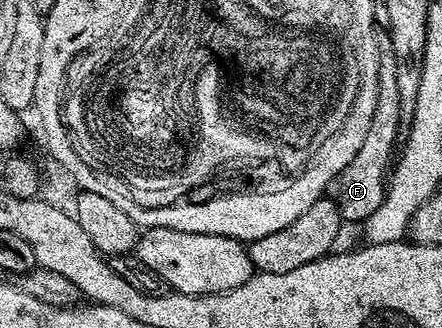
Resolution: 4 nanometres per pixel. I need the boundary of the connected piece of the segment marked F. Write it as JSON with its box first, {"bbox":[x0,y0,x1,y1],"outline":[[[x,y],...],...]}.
{"bbox":[327,29,403,224],"outline":[[[378,29],[375,44],[379,48],[379,96],[375,96],[375,112],[371,116],[369,129],[363,136],[363,145],[359,153],[351,159],[351,164],[335,176],[327,194],[338,208],[342,223],[357,222],[363,224],[379,204],[385,199],[385,187],[391,174],[391,167],[395,162],[395,151],[399,146],[397,133],[402,133],[403,115],[399,108],[399,87],[395,80],[395,50],[391,48],[391,36],[388,29]]]}

